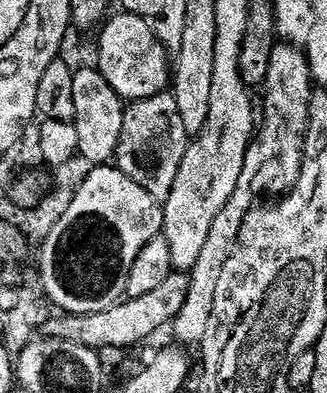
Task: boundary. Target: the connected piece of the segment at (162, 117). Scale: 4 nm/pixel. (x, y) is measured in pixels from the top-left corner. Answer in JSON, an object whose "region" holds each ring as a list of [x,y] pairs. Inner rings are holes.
{"region":[[[170,92],[150,96],[146,100],[127,103],[122,120],[122,136],[118,140],[115,165],[134,184],[146,188],[153,202],[162,204],[170,196],[170,188],[174,188],[174,179],[178,176],[178,168],[182,168],[182,156],[186,156],[186,148],[190,135],[186,132],[186,124],[182,124],[182,112],[178,112],[178,104]]]}

